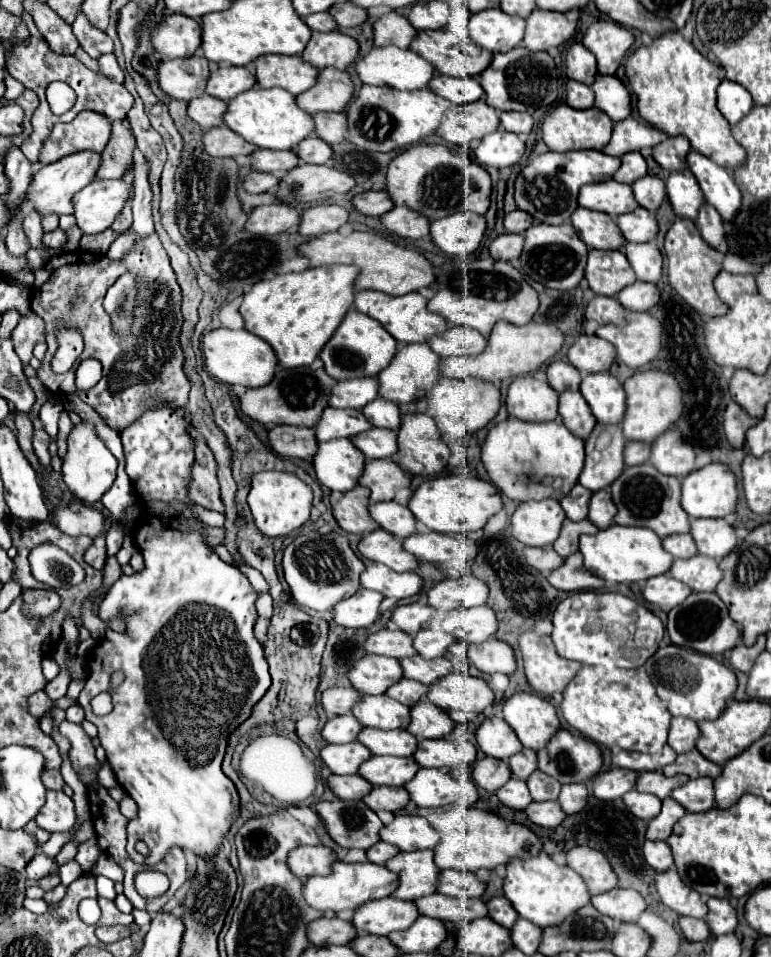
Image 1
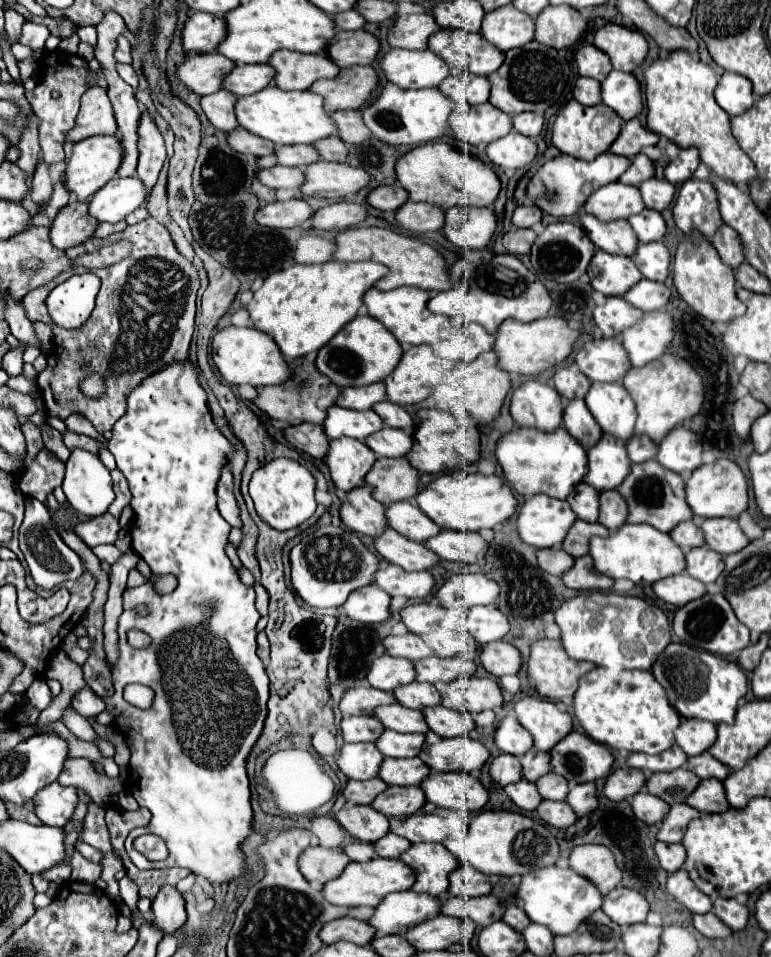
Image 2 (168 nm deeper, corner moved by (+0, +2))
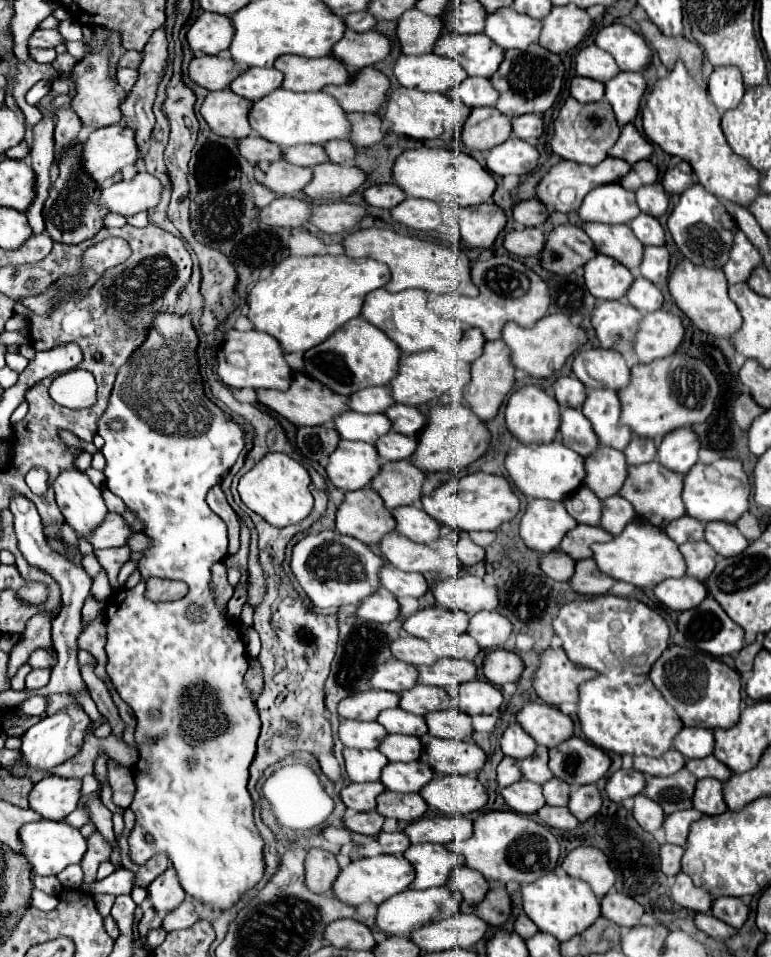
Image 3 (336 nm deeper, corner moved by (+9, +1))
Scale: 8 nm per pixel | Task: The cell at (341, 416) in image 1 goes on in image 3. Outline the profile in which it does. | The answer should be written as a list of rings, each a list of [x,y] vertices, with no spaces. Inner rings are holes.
[[[353,410],[335,416],[333,428],[345,440],[361,440],[361,442],[375,442],[383,434],[391,430],[391,422],[385,414],[357,414]]]

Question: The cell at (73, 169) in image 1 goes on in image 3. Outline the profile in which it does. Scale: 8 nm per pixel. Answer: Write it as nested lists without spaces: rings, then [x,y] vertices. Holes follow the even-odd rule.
[[[107,126],[93,130],[83,144],[81,164],[83,170],[95,180],[95,184],[103,184],[103,180],[111,178],[127,164],[135,164],[139,158],[135,134],[125,126]]]

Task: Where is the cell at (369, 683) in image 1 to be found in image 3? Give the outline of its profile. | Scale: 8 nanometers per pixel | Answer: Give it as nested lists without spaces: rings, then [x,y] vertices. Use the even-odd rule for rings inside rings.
[[[391,658],[375,668],[369,684],[375,690],[389,690],[389,692],[409,690],[413,684],[417,684],[417,668],[407,662]]]

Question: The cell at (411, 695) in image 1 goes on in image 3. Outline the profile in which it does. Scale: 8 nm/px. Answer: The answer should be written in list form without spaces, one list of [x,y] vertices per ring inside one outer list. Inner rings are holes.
[[[415,684],[409,690],[403,690],[399,700],[399,708],[411,714],[427,714],[433,710],[447,710],[449,708],[449,696],[441,688],[435,686],[425,686],[425,684]]]

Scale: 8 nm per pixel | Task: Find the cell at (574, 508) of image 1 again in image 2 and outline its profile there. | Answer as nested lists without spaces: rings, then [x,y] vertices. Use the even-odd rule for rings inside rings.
[[[580,483],[566,501],[570,503],[570,507],[578,515],[578,519],[588,521],[588,523],[596,523],[598,513],[600,513],[598,497],[600,497],[600,491],[588,487],[588,483]]]

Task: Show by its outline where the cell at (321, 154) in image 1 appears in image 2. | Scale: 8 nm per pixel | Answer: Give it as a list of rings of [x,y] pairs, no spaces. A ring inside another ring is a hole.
[[[332,135],[328,139],[322,139],[320,143],[314,143],[314,145],[320,151],[320,157],[324,161],[344,163],[348,159],[348,145],[340,137],[336,137],[336,135]]]

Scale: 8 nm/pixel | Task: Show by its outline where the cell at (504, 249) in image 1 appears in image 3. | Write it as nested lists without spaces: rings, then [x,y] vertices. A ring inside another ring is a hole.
[[[515,228],[503,240],[505,250],[513,256],[533,256],[541,252],[543,244],[545,238],[541,228]]]

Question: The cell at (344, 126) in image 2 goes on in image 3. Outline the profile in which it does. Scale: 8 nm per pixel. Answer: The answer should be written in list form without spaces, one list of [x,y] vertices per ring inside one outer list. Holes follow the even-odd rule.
[[[347,114],[351,124],[349,140],[353,146],[373,146],[383,138],[381,118],[377,114]]]

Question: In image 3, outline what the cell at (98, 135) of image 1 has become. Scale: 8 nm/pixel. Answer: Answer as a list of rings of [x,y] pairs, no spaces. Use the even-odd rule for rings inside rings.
[[[107,52],[103,54],[87,54],[83,60],[79,60],[71,72],[75,84],[77,84],[77,94],[71,102],[71,108],[75,110],[75,114],[81,118],[83,126],[87,128],[105,128],[111,124],[117,124],[121,120],[121,112],[119,112],[119,104],[121,104],[121,96],[117,94],[115,86],[117,82],[109,82],[109,66],[107,66]]]

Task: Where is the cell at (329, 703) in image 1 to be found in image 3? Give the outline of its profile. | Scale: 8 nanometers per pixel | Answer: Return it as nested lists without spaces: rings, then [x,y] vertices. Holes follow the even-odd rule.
[[[367,690],[367,692],[357,692],[357,694],[343,698],[337,704],[337,712],[341,718],[375,720],[381,710],[397,708],[397,704],[399,704],[399,694],[395,692]]]

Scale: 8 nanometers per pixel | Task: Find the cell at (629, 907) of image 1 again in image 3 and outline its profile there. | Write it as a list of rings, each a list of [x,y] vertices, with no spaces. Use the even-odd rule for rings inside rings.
[[[609,892],[601,898],[601,916],[615,922],[617,926],[631,928],[639,924],[639,918],[643,916],[643,906],[627,894]]]

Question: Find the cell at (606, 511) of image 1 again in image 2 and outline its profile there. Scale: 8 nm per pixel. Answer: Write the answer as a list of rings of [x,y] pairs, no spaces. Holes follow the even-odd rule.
[[[604,491],[600,495],[600,523],[610,531],[620,529],[628,519],[628,505],[618,491]]]

